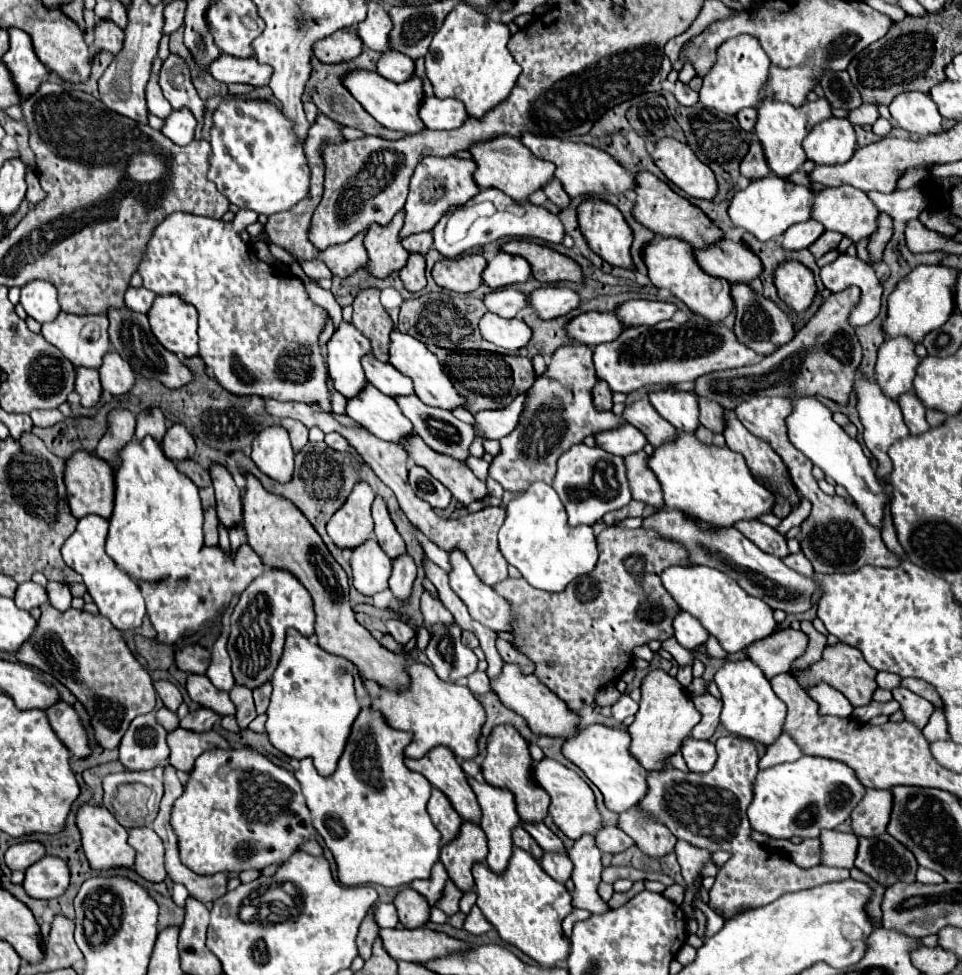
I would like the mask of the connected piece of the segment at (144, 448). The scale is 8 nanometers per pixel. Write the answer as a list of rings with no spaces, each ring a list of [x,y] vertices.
[[[152,437],[130,441],[120,459],[122,467],[114,471],[116,499],[106,541],[108,557],[136,581],[158,583],[162,579],[190,577],[204,547],[204,515],[198,487],[178,473]]]

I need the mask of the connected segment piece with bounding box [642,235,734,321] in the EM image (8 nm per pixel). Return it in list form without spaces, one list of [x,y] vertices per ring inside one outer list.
[[[654,237],[648,241],[642,249],[642,259],[648,267],[648,277],[652,285],[670,289],[678,299],[682,299],[694,313],[710,319],[710,321],[722,321],[732,309],[732,297],[730,297],[730,283],[710,277],[704,273],[698,263],[694,261],[692,247],[684,241],[678,241],[676,237]]]

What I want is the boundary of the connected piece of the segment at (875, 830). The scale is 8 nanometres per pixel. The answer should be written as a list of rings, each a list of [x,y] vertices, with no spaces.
[[[868,789],[862,801],[852,811],[852,829],[854,835],[876,837],[886,831],[892,811],[892,791],[886,789]]]

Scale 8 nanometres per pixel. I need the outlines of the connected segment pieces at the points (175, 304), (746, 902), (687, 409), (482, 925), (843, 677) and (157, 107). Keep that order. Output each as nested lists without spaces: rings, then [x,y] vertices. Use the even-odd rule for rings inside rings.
[[[158,295],[148,311],[156,339],[172,353],[182,357],[198,355],[198,313],[176,295]]]
[[[728,735],[716,741],[716,749],[718,763],[710,773],[682,773],[670,765],[666,765],[664,771],[648,773],[648,793],[640,801],[640,807],[662,821],[674,833],[674,837],[710,853],[718,849],[732,853],[732,859],[720,869],[716,883],[710,889],[712,907],[720,909],[726,919],[732,919],[742,907],[760,907],[776,901],[782,893],[810,889],[850,877],[848,869],[822,865],[802,869],[794,865],[790,857],[766,851],[752,841],[746,807],[752,801],[752,783],[758,773],[756,747],[752,741]]]
[[[664,387],[664,389],[650,389],[648,391],[650,403],[654,409],[676,427],[680,433],[694,433],[700,425],[698,421],[698,399],[692,393]]]
[[[474,905],[474,907],[472,907],[472,911],[470,911],[470,915],[466,917],[464,929],[466,929],[468,933],[474,933],[474,935],[482,935],[482,933],[490,931],[490,929],[492,929],[492,925],[486,921],[486,917],[482,915],[482,911],[480,911],[480,909]]]
[[[836,643],[836,645],[830,645],[824,649],[822,653],[822,659],[818,663],[814,663],[806,673],[802,673],[798,677],[798,683],[802,687],[808,687],[808,685],[814,685],[816,681],[826,681],[830,687],[838,689],[854,707],[860,707],[860,705],[866,705],[872,701],[872,693],[876,691],[876,671],[864,661],[862,653],[850,645],[844,645],[844,643]]]
[[[153,74],[146,85],[146,107],[148,107],[148,113],[152,113],[152,115],[156,115],[160,119],[166,119],[168,113],[172,111],[170,103],[166,103],[166,99],[164,99],[164,95],[160,91],[158,76]]]

